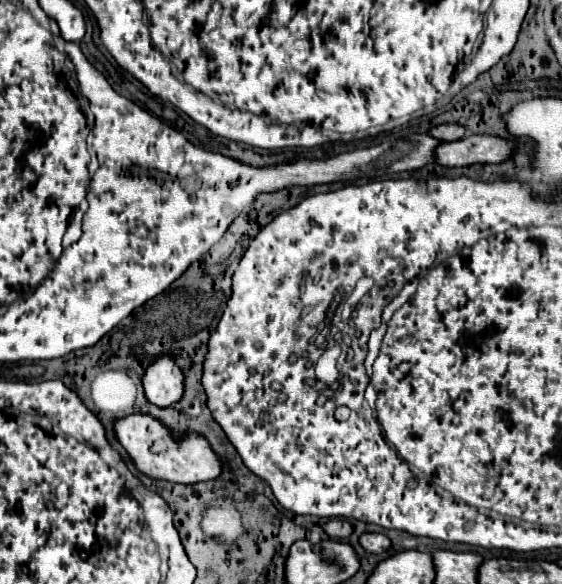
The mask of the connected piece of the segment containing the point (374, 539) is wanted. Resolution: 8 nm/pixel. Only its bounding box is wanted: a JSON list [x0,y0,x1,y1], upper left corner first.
[360,533,390,555]

